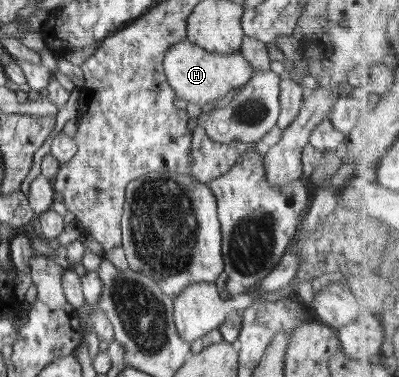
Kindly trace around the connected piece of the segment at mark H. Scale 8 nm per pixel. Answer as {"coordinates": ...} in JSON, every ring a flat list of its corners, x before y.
{"coordinates":[[188,40,170,47,162,64,175,96,184,99,187,104,199,104,205,109,211,108,230,90,243,87,255,74,240,50,233,53,208,52]]}

